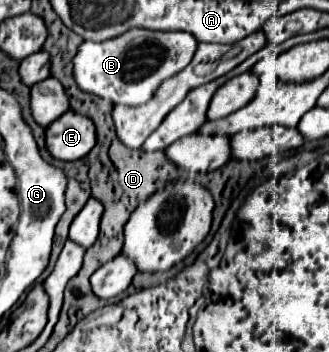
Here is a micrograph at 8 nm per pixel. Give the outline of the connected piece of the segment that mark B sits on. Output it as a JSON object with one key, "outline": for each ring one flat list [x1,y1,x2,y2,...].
{"outline":[[133,28,107,42,83,42,75,58,75,80,81,90,109,98,113,104,145,104,157,86,181,72,193,58,197,40,189,32,151,32]]}

